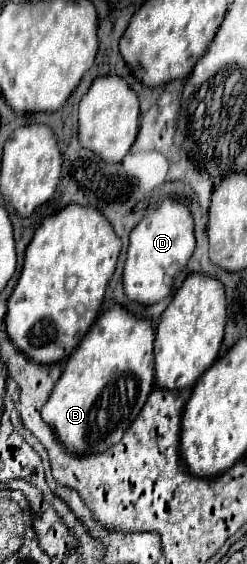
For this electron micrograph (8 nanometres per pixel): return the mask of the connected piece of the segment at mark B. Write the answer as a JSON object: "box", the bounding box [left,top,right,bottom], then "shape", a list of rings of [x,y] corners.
{"box":[41,305,155,453],"shape":[[[121,305],[105,309],[95,319],[85,339],[67,359],[65,371],[41,413],[71,453],[103,453],[135,421],[155,385],[153,341],[151,321],[135,317]]]}

